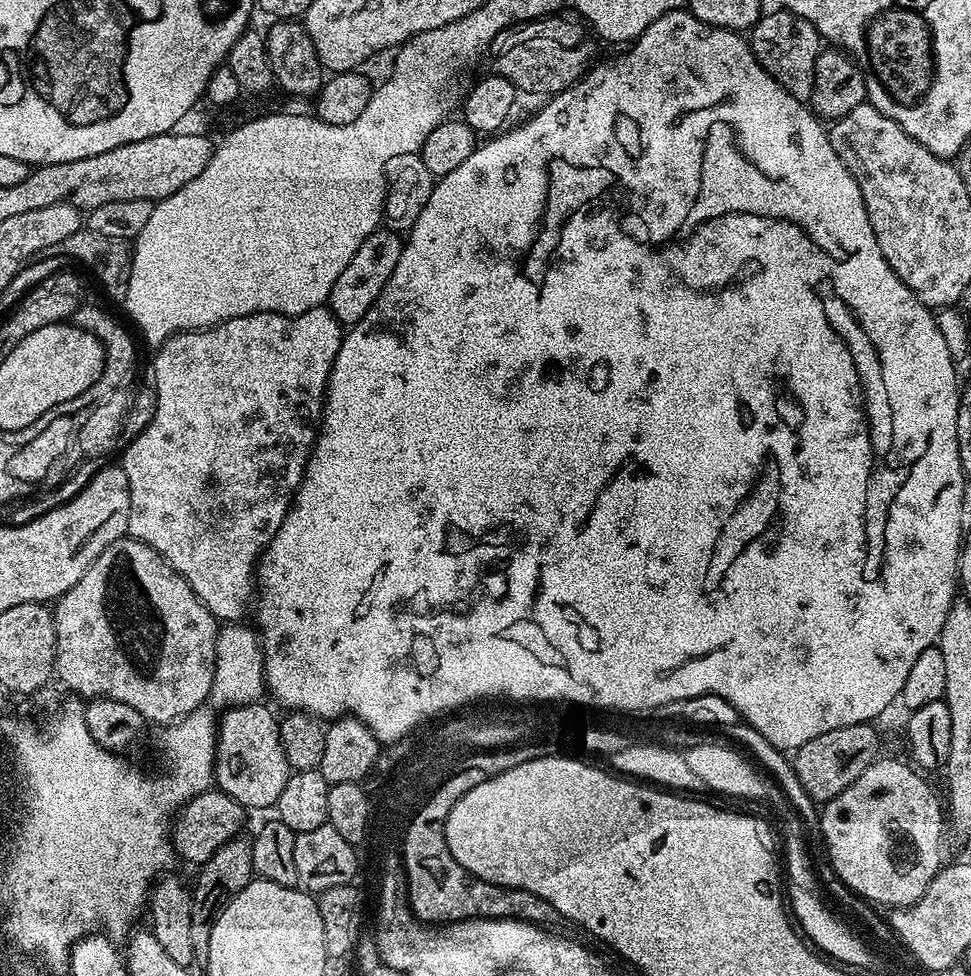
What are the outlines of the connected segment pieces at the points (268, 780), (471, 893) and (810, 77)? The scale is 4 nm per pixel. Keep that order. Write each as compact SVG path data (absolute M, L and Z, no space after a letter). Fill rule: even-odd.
M263 703L245 704L239 708L229 708L223 714L218 724L218 739L216 742L216 767L217 777L227 772L225 789L232 790L237 787L232 777L232 760L236 760L236 768L244 768L244 776L252 776L252 780L260 780L264 788L256 794L256 788L252 788L252 794L246 797L248 804L257 804L260 808L270 809L277 803L283 788L290 777L290 767L286 754L283 752L283 744L280 741L280 723L268 708L263 708ZM228 752L232 752L232 760L228 760Z
M402 844L402 859L404 870L407 872L407 906L411 909L413 917L425 925L445 925L470 919L510 919L539 926L545 923L544 914L548 912L549 907L546 898L530 894L530 890L503 888L501 884L479 880L459 864L451 850L440 848L440 844L436 844L436 848L428 848L428 852L424 852L424 844Z
M779 10L761 15L760 21L750 30L750 43L756 60L790 95L799 100L811 101L814 90L814 62L822 50L822 37L813 24L798 14Z

